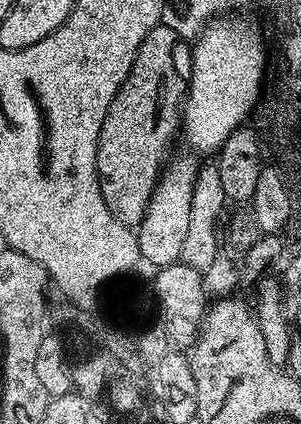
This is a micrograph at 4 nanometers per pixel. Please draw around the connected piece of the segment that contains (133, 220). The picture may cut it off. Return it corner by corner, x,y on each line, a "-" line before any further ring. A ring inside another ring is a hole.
160,25
147,34
133,61
129,77
125,77
117,97
113,97
109,113
105,113
105,121
101,125
97,145
101,197
105,197
105,205
109,205
109,213
113,213
115,220
132,229
138,228
140,221
147,216
147,206
165,163
163,150
167,143
155,136
159,127
155,114
159,111
159,86
166,75
175,71
175,41
177,32
171,25

